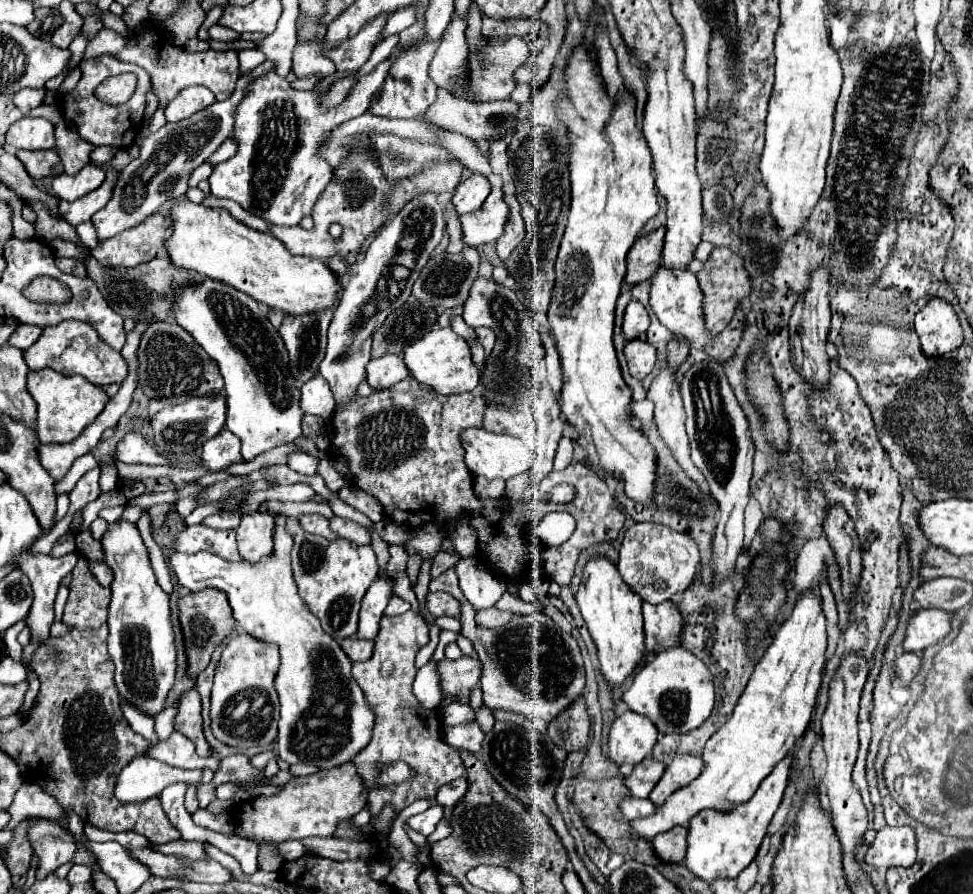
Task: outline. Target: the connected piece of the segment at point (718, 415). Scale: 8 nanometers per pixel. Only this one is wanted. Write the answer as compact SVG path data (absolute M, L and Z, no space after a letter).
M696 362L680 384L680 394L686 412L686 434L690 440L690 456L696 468L704 474L712 496L720 504L718 528L714 536L714 578L722 580L734 572L736 558L744 538L744 508L748 504L748 482L752 476L754 446L750 440L748 420L728 386L724 370L712 362Z

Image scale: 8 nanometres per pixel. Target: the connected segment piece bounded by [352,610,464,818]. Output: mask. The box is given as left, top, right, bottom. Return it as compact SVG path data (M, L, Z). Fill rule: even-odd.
M406 612L402 616L382 616L380 632L374 640L374 654L366 662L352 664L352 676L368 696L368 704L376 714L374 732L370 744L354 758L356 768L362 774L362 780L368 788L366 806L370 816L376 818L384 806L392 806L396 814L400 814L406 806L416 800L432 800L440 786L460 778L464 774L464 764L460 754L450 748L446 742L442 746L430 746L432 736L436 734L436 710L426 710L420 706L416 696L412 694L412 682L416 676L416 652L428 642L428 626L422 616L416 612ZM394 762L406 762L414 778L402 784L376 784L376 776L380 766L388 766Z

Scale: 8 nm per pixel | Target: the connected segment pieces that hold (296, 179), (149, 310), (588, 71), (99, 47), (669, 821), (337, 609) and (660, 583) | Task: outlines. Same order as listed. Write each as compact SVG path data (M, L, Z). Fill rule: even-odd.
M398 54L390 56L374 72L360 78L348 100L330 110L322 110L320 106L323 93L290 88L290 84L274 70L256 76L256 80L252 80L252 88L248 88L244 100L240 100L234 112L236 124L232 138L238 144L236 154L230 160L214 166L208 178L210 192L218 198L236 200L244 210L250 210L254 216L260 216L270 224L298 226L302 218L312 214L318 196L334 176L332 168L328 168L328 164L316 156L320 144L328 142L328 132L334 126L362 116L368 110L372 96L382 88L396 56ZM250 102L262 108L250 108ZM288 102L292 108L278 108Z
M156 256L154 260L140 264L136 268L106 268L102 264L98 264L94 258L90 258L90 262L86 262L86 270L88 276L98 284L100 292L104 294L104 298L108 300L110 308L120 314L122 318L150 318L154 320L166 320L168 312L172 310L172 300L166 298L168 292L174 290L172 284L186 284L192 282L192 278L188 276L186 270L176 268L170 258L164 256Z
M580 42L572 56L568 58L564 70L564 90L556 102L556 118L562 126L568 128L568 178L570 178L570 216L566 222L566 232L560 244L556 260L556 286L550 300L548 322L556 338L562 368L564 368L564 388L560 396L560 408L568 424L578 432L576 444L588 452L588 462L600 470L614 472L624 478L624 492L636 502L648 502L654 496L656 480L656 454L652 444L646 440L640 428L632 426L628 416L628 404L632 402L632 392L620 376L620 366L616 360L612 332L614 332L614 308L620 294L620 286L626 274L626 254L636 240L638 230L656 216L658 212L658 194L654 188L652 158L650 148L636 128L634 106L636 98L628 90L620 90L612 100L604 84L600 84L598 52L590 42Z
M150 20L148 30L138 34L136 38L124 40L114 30L100 30L100 34L88 44L84 58L96 58L100 54L112 54L124 62L132 62L142 66L150 78L152 88L156 86L156 96L160 100L160 106L168 106L170 100L188 86L206 86L216 100L226 100L232 94L232 88L236 88L236 80L240 78L240 64L238 64L238 52L236 50L208 50L208 52L196 52L192 56L184 56L182 48L176 48L170 40L168 32L156 32L162 30L160 22Z
M808 588L802 598L796 602L792 616L780 626L772 646L766 650L762 660L756 664L736 708L730 720L716 732L712 738L706 742L702 760L704 760L704 772L700 772L698 780L692 784L676 790L662 806L656 808L656 812L644 820L632 820L630 822L630 836L632 838L644 838L652 840L654 836L672 830L674 826L688 826L690 818L696 816L702 810L720 810L720 812L730 812L738 804L746 802L760 786L760 782L772 772L772 768L794 748L794 742L798 736L802 736L810 724L814 706L816 706L816 694L820 688L820 670L826 662L826 616L822 612L822 602L820 598Z
M288 518L288 530L294 536L292 572L300 598L304 600L308 610L320 620L324 632L330 634L334 640L354 636L358 628L358 610L362 596L378 574L376 554L372 546L358 546L342 538L330 542L322 536L308 534L300 528L300 522L296 518Z
M636 522L624 532L620 560L616 566L632 592L636 592L644 602L660 604L664 600L672 600L674 594L684 592L694 582L700 566L700 552L696 542L682 532L676 532L664 524Z

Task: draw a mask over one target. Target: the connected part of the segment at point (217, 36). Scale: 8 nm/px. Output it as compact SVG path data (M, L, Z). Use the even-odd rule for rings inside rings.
M220 24L210 26L208 34L210 34L210 38L216 40L216 42L234 42L234 40L238 38L238 34L234 34L234 32L226 30L226 28L220 28Z

